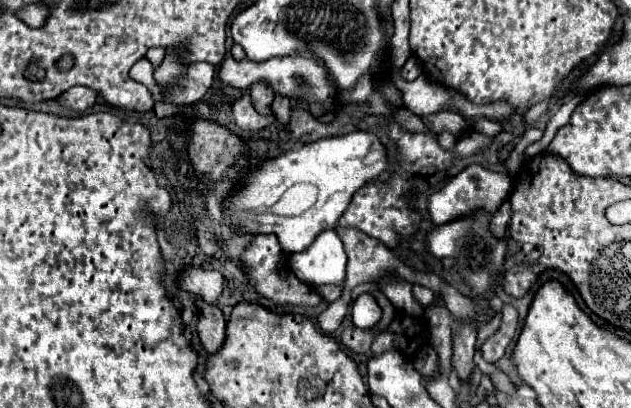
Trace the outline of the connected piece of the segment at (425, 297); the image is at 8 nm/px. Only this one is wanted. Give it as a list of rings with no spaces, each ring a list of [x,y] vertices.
[[[414,284],[414,286],[412,286],[412,294],[414,294],[414,298],[418,300],[418,304],[420,304],[422,308],[430,308],[432,304],[438,302],[438,296],[436,296],[430,288],[424,288],[424,286],[420,286],[420,284]]]

